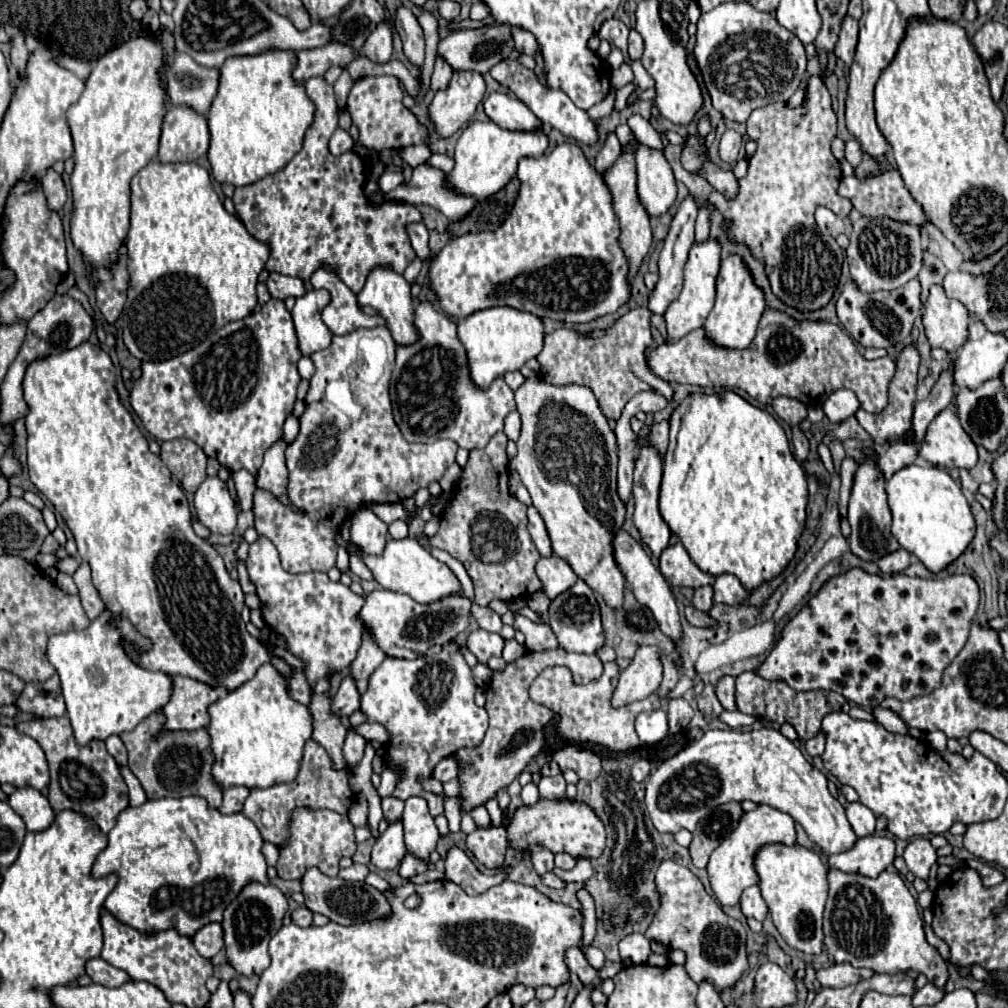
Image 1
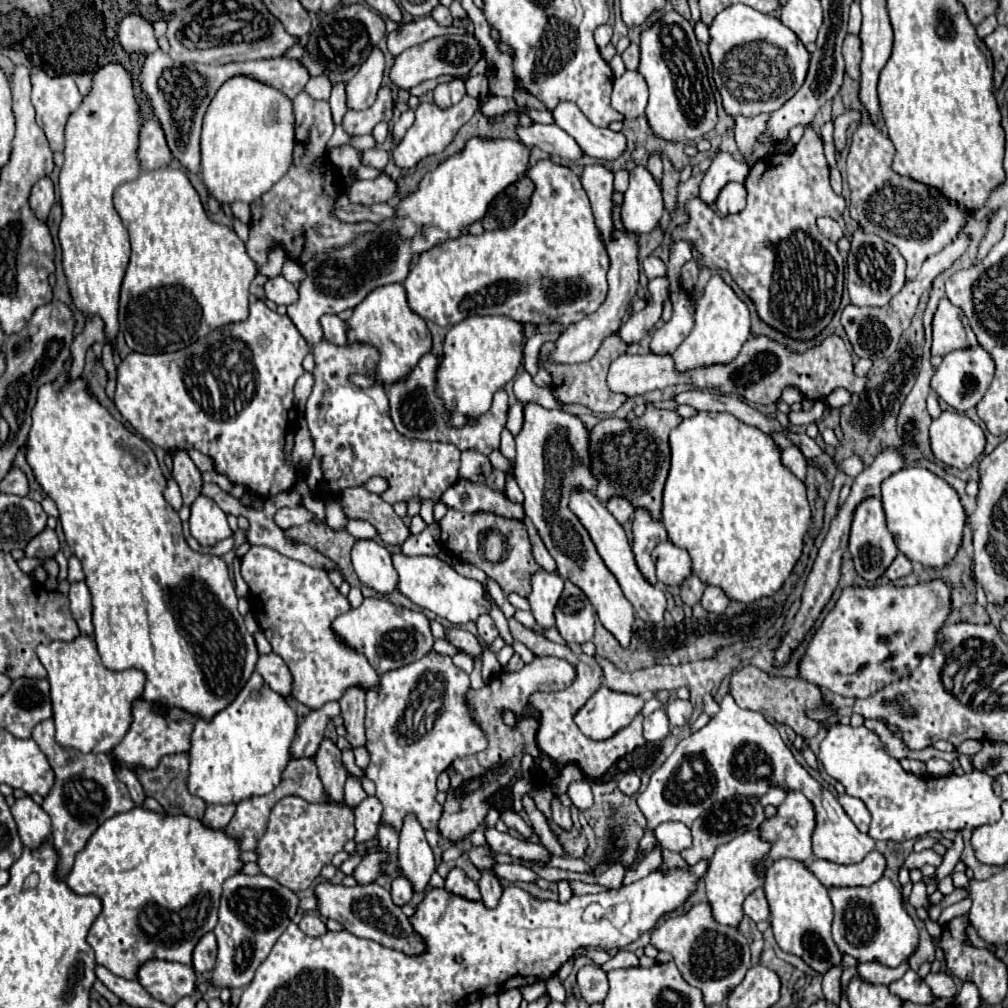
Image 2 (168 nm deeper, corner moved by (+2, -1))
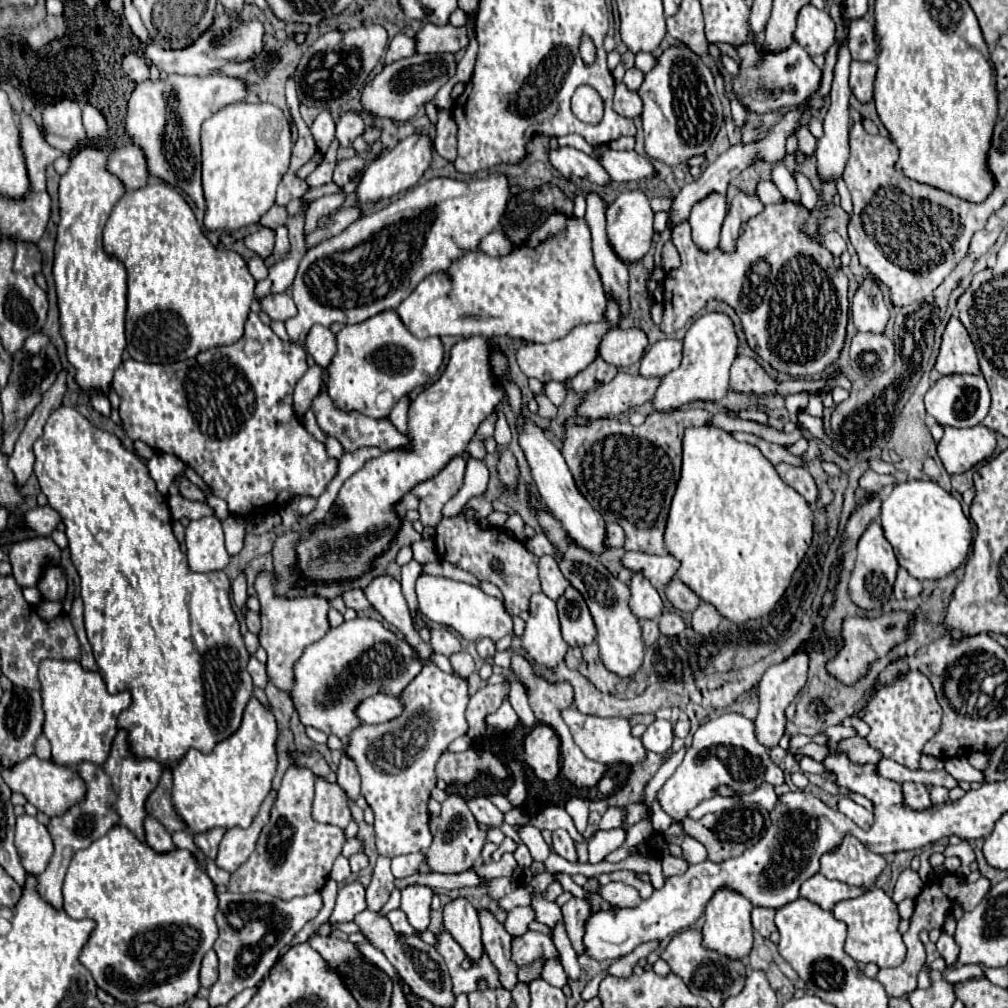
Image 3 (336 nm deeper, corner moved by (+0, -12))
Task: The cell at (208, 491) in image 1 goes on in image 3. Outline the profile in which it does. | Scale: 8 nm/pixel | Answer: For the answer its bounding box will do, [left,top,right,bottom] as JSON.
[185,516,229,572]

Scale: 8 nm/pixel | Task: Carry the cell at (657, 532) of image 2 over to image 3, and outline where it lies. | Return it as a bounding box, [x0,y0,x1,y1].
[631,572,663,620]

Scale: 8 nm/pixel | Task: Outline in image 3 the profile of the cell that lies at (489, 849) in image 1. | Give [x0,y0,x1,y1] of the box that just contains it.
[479,910,517,990]

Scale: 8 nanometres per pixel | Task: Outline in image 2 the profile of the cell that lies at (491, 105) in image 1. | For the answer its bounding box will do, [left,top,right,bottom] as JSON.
[519,123,585,161]

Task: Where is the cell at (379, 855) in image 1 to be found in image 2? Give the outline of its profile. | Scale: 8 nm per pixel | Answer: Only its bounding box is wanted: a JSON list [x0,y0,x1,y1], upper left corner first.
[353,853,385,885]

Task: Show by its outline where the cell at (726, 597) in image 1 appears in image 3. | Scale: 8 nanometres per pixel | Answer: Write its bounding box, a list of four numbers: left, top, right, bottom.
[693,602,721,636]

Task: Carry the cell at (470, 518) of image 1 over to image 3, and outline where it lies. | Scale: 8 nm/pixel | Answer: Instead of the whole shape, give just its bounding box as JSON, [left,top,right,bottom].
[435,516,541,616]

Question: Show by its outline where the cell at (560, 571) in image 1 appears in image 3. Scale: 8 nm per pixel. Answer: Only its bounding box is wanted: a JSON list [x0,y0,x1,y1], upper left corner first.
[523,592,567,666]

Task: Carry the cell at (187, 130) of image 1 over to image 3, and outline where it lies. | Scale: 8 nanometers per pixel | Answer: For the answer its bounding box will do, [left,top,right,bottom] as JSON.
[107,144,149,190]

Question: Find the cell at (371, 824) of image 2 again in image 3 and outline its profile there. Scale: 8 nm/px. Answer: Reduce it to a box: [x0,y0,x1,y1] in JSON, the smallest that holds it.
[343,836,363,856]

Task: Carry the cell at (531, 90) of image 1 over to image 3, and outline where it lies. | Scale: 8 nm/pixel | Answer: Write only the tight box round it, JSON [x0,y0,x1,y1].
[595,144,655,182]

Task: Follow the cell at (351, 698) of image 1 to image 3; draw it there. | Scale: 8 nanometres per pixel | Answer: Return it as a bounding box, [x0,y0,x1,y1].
[231,764,345,900]

